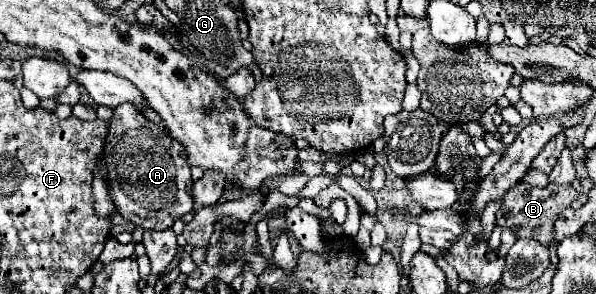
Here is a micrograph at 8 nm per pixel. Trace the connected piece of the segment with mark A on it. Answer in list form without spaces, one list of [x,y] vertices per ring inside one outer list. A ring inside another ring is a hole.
[[[131,103],[113,109],[105,139],[105,161],[109,169],[109,197],[119,215],[143,231],[163,231],[193,209],[191,167],[185,149],[161,127],[147,121]]]

